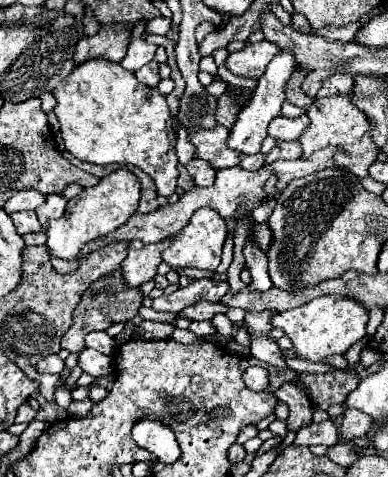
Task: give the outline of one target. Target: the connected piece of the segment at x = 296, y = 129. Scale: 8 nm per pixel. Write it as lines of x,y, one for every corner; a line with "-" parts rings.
303,114
299,118
277,116
269,124
269,134
277,140
297,140
305,128
307,128
307,114

